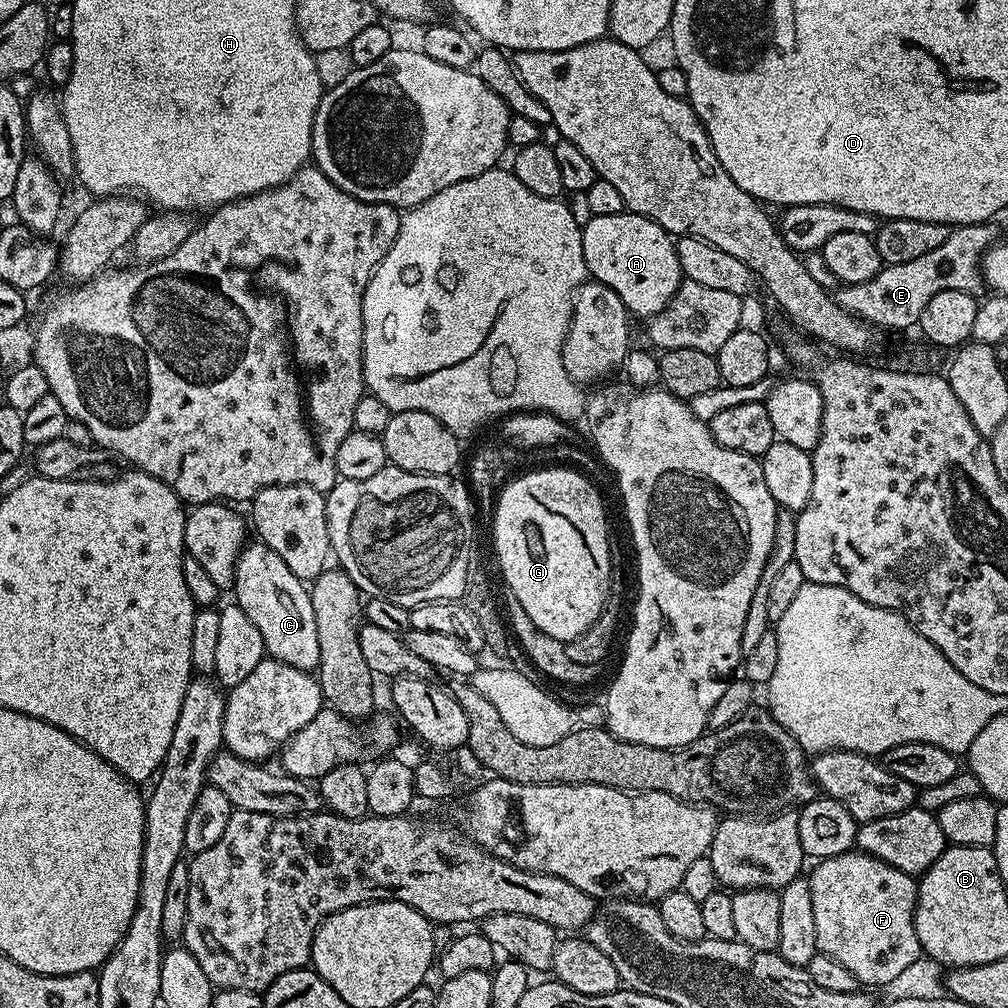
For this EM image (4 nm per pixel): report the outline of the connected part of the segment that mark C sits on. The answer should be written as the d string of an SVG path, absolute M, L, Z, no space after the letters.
M259 542L245 543L236 559L236 577L232 579L231 591L236 592L235 604L254 626L258 626L265 653L271 659L286 662L286 666L294 666L303 672L319 669L318 625L314 623L309 585L299 580L270 546Z

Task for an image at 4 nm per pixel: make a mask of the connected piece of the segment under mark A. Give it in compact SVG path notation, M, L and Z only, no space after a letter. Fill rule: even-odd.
M636 212L593 216L583 225L582 250L589 277L604 283L622 300L633 317L657 316L682 282L676 240L658 222Z

